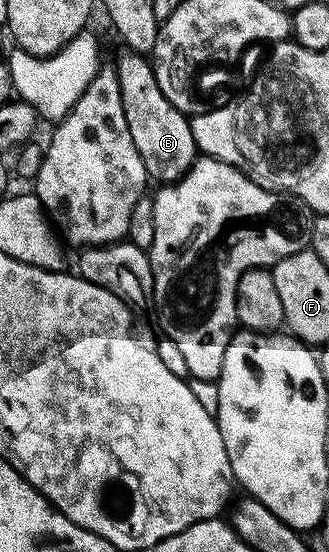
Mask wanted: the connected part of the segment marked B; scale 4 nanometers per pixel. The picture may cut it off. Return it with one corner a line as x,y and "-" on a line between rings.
130,49
121,50
113,60
117,81
121,85
121,106
125,109
125,121
129,125
129,134
148,176
152,180
160,179
160,184
178,183
181,176
195,164
197,148
193,141
191,120
161,93
157,77
151,68
151,60
146,54

